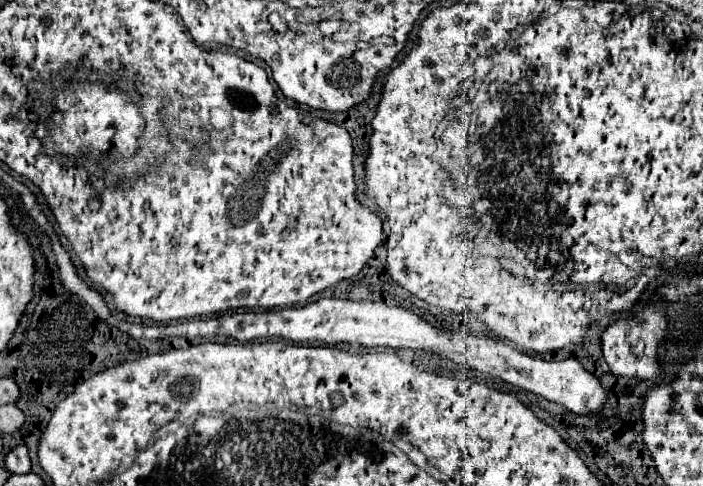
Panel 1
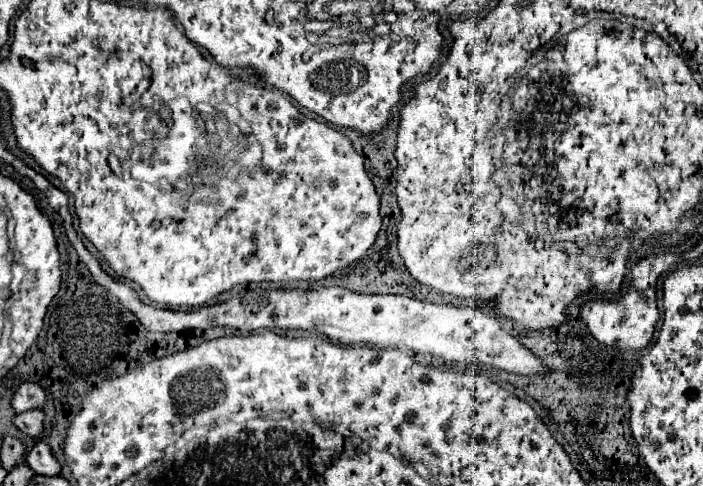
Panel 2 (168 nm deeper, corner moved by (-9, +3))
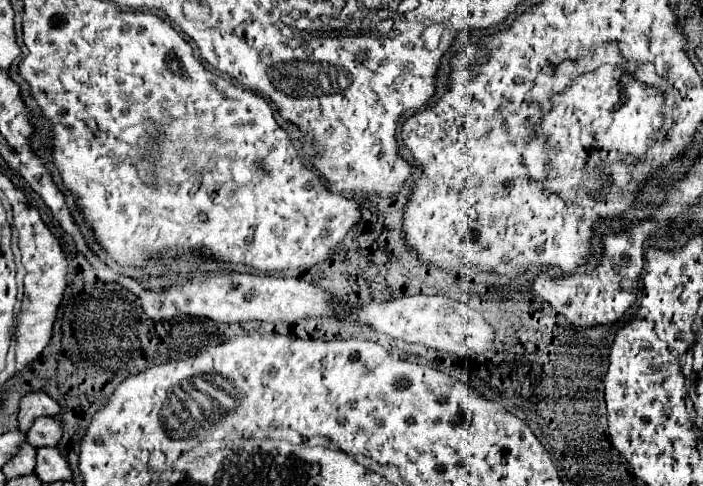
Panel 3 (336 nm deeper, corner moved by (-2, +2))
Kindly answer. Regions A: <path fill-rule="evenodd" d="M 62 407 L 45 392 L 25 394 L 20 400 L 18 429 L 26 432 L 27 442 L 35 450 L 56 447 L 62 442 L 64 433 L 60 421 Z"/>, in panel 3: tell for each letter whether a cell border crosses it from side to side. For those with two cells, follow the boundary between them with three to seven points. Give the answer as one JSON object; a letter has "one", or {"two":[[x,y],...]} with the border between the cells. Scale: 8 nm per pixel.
{"A":{"two":[[58,417],[39,416],[27,431]]}}

